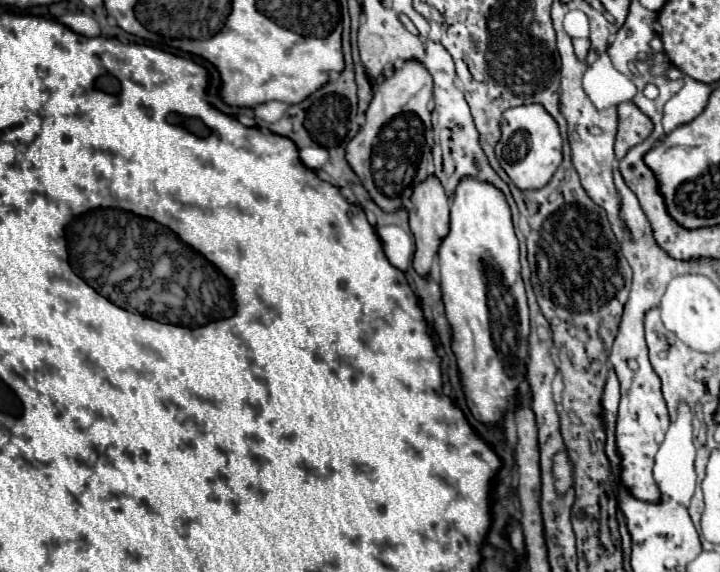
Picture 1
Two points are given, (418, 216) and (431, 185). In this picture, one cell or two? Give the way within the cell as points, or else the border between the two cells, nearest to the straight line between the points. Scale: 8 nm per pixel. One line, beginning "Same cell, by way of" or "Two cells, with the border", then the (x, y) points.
Same cell, by way of (426, 201)

